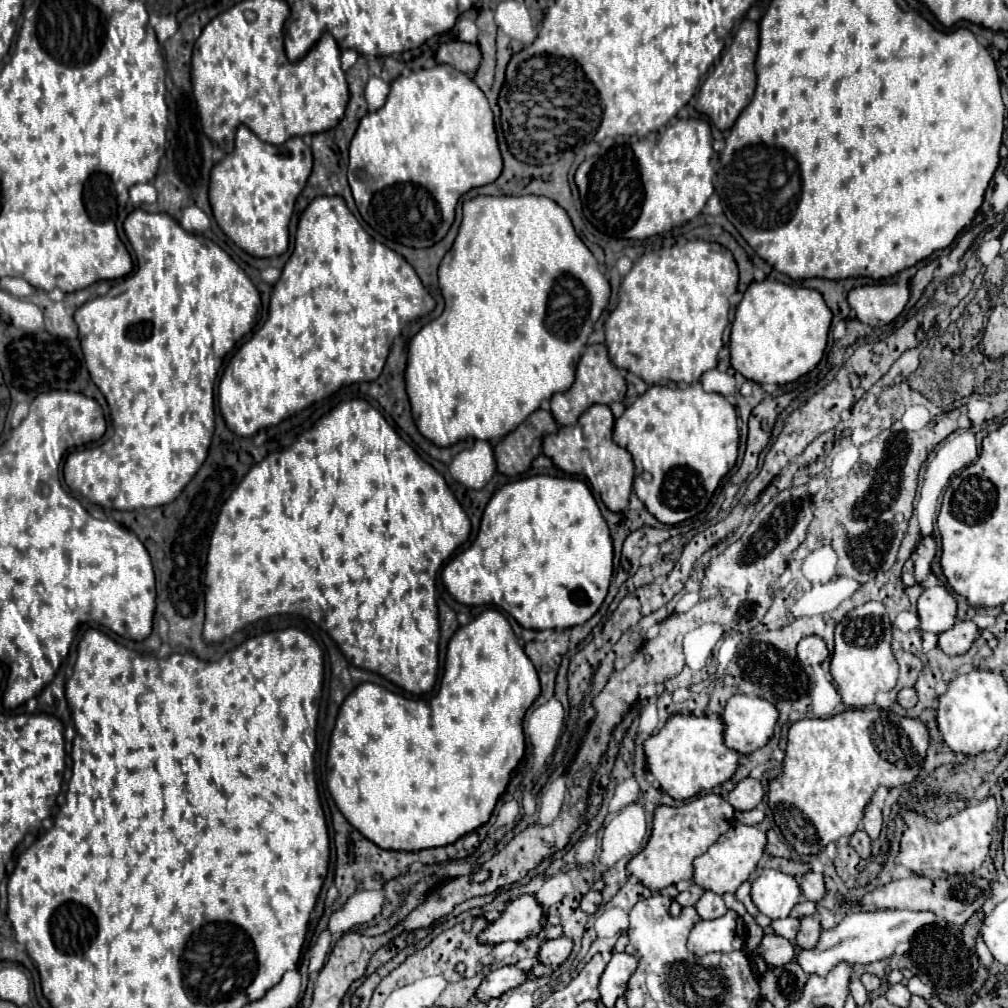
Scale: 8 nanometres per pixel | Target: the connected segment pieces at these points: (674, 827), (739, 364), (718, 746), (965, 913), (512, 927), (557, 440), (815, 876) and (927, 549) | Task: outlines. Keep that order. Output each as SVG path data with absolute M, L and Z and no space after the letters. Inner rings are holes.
M703 794L695 800L691 800L685 806L679 808L671 808L671 806L659 806L655 810L655 818L653 818L653 832L651 838L647 842L647 846L627 864L627 870L631 876L639 878L645 886L649 886L651 890L663 890L667 886L673 886L681 880L693 880L693 860L703 854L709 846L713 846L721 834L725 834L735 822L735 810L733 806L723 800L719 794Z
M777 280L753 282L737 306L731 326L731 366L757 384L789 384L809 374L823 358L831 310L815 290Z
M673 714L665 728L649 736L645 742L649 772L659 780L661 790L665 790L675 800L687 800L703 790L711 790L727 782L739 768L741 754L725 746L725 722L721 716L683 716Z
M973 874L965 876L953 876L953 878L941 878L941 880L929 880L923 876L911 876L905 880L893 880L887 886L881 886L859 902L859 906L875 906L879 910L887 908L905 908L905 910L929 910L937 914L939 918L947 920L949 924L963 926L989 898L989 880L977 878Z
M525 894L509 902L503 910L501 918L491 922L487 930L481 932L481 942L499 944L507 940L521 942L529 936L535 936L543 930L543 920L547 918L543 906L535 900L535 896Z
M595 404L579 418L575 426L565 426L559 428L557 434L545 436L543 454L551 458L551 462L563 472L587 480L611 512L625 512L633 490L635 468L627 450L619 448L613 442L613 426L615 426L615 418L611 410L603 404Z
M807 872L805 876L799 878L799 886L801 886L801 892L807 900L811 902L819 902L825 898L825 882L823 882L823 874L819 872Z
M921 538L915 552L913 552L913 560L915 560L915 578L919 584L923 584L927 580L927 576L931 574L931 562L935 558L935 540L933 538Z

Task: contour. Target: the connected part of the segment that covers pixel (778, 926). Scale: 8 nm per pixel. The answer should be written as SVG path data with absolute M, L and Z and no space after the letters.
M787 916L787 918L781 918L781 920L773 920L771 928L775 930L775 934L779 934L779 936L783 936L783 938L793 942L797 932L799 932L799 928L801 928L801 922L799 922L799 918Z

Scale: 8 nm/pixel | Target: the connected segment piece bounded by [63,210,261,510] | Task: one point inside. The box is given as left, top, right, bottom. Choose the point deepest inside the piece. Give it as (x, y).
(154, 345)

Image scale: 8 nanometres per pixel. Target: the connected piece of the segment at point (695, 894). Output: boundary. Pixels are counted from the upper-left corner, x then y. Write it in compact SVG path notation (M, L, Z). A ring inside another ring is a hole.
M691 886L689 890L681 892L675 900L677 900L681 906L693 906L701 894L703 894L703 888L699 888L699 886Z

